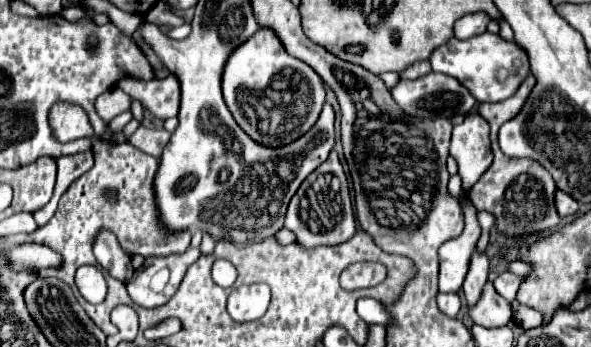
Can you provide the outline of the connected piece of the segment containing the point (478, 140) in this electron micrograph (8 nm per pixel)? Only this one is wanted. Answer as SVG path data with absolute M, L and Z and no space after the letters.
M467 113L461 125L453 127L451 157L459 165L463 191L469 191L489 169L493 153L489 147L489 125L479 113Z

